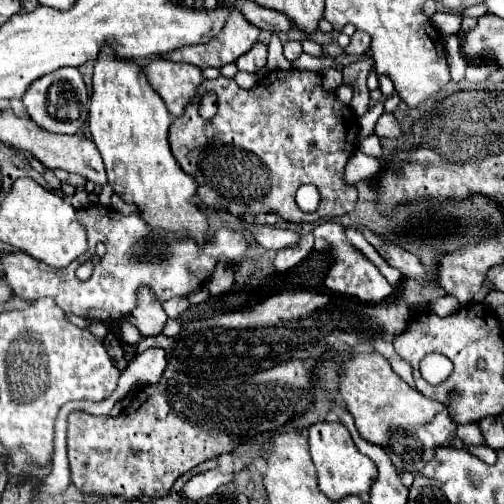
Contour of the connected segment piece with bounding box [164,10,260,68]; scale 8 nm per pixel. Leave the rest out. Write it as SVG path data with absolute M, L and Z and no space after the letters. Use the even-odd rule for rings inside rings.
M232 10L228 22L224 24L224 30L216 38L212 38L204 46L184 46L184 50L174 50L164 58L174 62L188 62L198 68L222 68L224 64L236 62L236 58L246 54L258 40L258 34L260 30L246 22L240 10Z

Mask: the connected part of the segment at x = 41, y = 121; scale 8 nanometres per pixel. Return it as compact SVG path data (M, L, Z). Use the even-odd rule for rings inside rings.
M60 68L38 78L22 98L28 116L44 130L56 134L76 134L88 118L88 94L78 68Z

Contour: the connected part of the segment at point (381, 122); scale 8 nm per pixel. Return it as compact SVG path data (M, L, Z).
M384 112L384 114L378 118L374 132L376 132L376 136L380 136L380 138L382 138L382 136L394 138L394 136L400 136L400 134L402 134L396 118L394 118L390 112Z

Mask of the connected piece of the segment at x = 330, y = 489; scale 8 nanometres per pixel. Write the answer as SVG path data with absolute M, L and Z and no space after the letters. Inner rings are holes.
M318 422L308 428L308 442L314 466L318 470L318 486L320 490L334 502L346 496L360 496L372 488L376 482L376 464L366 458L352 442L348 430L340 422Z

